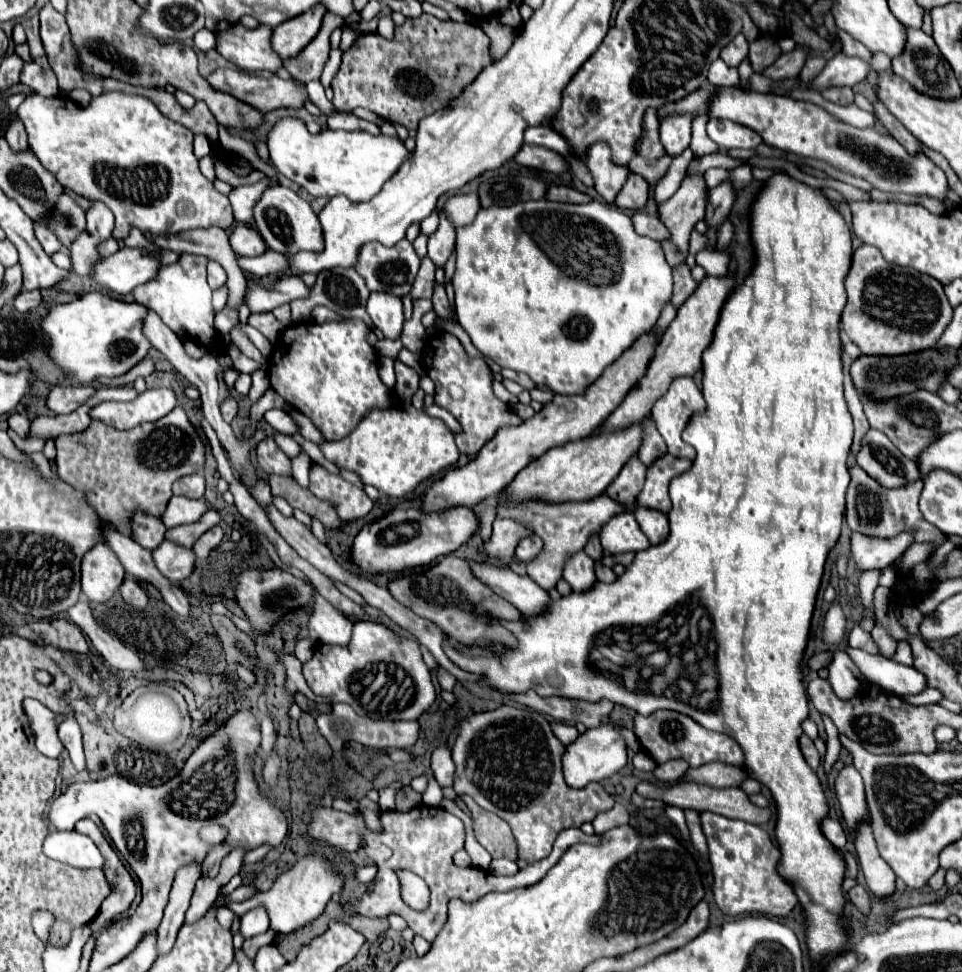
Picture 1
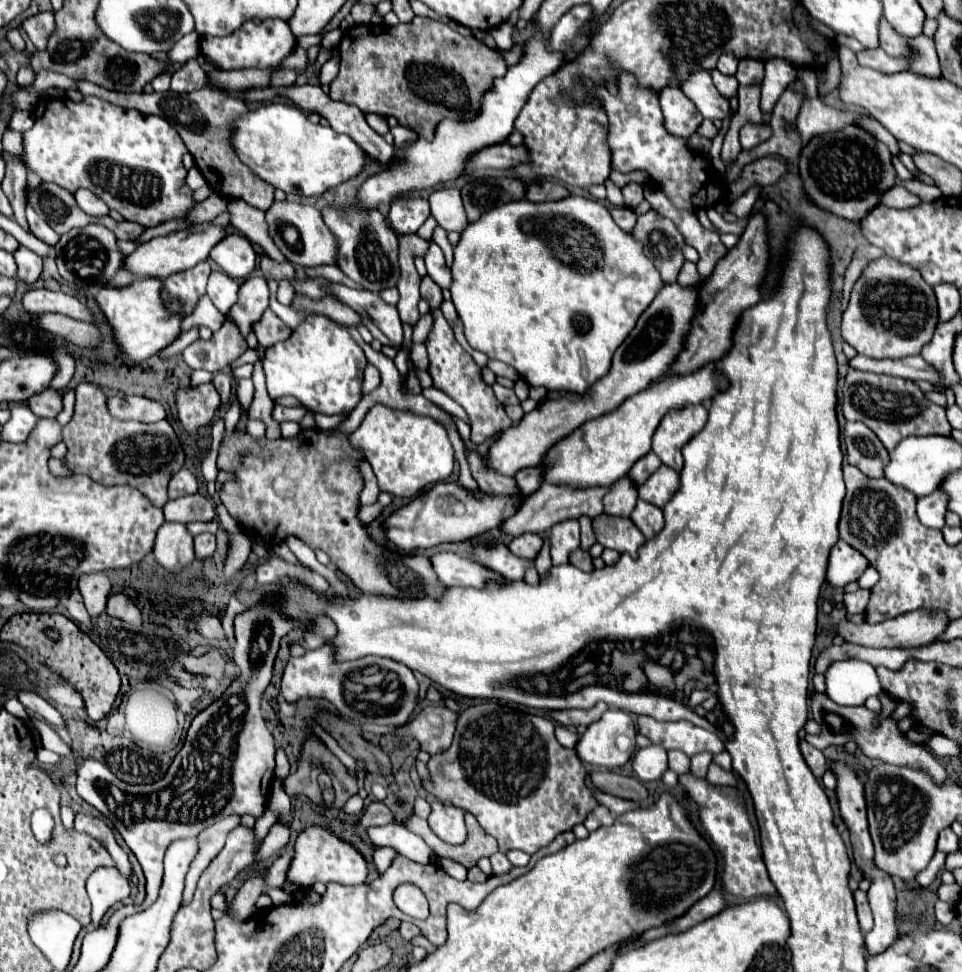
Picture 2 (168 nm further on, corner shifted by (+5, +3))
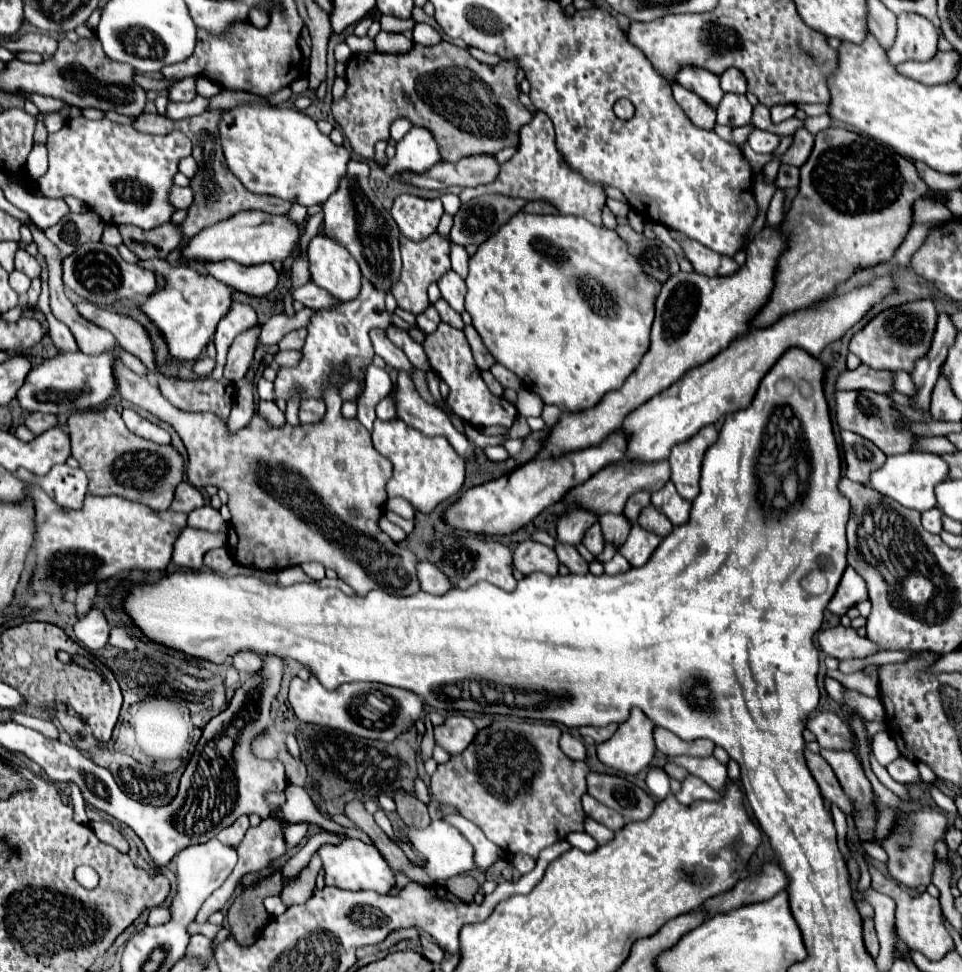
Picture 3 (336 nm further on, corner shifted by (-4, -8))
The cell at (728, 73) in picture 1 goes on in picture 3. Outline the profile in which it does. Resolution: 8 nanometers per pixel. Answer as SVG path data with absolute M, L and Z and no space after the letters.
M725 93L721 105L717 107L717 123L729 125L729 127L741 127L751 121L751 103L745 95L733 95Z

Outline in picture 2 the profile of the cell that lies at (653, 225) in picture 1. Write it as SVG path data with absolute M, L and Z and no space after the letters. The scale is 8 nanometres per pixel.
M610 208L610 214L612 214L614 222L626 232L630 232L636 224L636 214L630 208Z

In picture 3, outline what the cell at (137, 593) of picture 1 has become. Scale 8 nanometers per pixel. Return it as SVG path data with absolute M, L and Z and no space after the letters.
M115 625L115 627L111 629L111 639L109 639L109 643L111 643L113 647L117 647L117 649L129 653L129 651L133 651L133 649L137 647L139 639L133 639L131 633L127 631L127 627L123 627L123 625Z

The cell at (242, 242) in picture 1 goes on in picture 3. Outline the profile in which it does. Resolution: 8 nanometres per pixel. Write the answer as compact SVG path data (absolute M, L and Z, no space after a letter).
M217 261L205 267L217 281L249 295L267 295L275 289L279 277L271 263L241 265L237 261Z

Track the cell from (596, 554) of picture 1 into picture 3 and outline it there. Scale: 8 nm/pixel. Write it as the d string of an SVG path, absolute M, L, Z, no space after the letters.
M595 523L589 533L585 533L585 541L583 545L593 553L593 555L601 555L603 553L603 533L601 533L601 525Z

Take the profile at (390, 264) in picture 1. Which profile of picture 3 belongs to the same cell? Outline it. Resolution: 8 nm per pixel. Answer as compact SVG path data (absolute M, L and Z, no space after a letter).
M353 157L349 161L347 175L341 179L337 193L333 193L333 197L329 197L329 201L323 203L323 211L325 235L333 237L349 249L349 253L359 263L363 279L367 279L379 291L389 293L391 287L399 281L401 273L399 227L369 187L369 163L365 159Z

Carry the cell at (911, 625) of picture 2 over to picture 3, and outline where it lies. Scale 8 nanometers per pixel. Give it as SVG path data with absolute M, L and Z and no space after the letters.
M843 625L821 631L817 643L827 655L837 659L865 659L869 655L883 651L879 643L861 637L853 627L843 627Z

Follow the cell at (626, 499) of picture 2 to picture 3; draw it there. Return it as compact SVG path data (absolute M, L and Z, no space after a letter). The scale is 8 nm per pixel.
M605 513L599 517L599 525L603 529L603 537L605 541L611 541L615 543L615 547L619 547L627 535L629 535L629 529L631 529L631 521L621 513L621 515L615 515L615 513Z

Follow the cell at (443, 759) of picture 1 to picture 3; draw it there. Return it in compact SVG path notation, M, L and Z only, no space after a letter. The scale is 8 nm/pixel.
M449 715L445 723L435 727L435 741L449 755L459 755L465 751L469 741L473 741L477 727L465 715Z

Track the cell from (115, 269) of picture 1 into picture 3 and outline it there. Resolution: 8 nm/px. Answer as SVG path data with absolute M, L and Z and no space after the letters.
M241 211L231 219L219 221L201 233L197 233L183 249L181 259L187 263L211 263L233 259L243 265L255 265L265 261L283 261L291 255L299 237L299 229L285 215L269 215L261 211Z

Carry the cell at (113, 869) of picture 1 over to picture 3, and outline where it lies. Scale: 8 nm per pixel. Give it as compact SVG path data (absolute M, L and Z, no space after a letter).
M99 821L99 823L89 823L89 827L95 831L95 835L97 835L103 843L113 845L113 847L115 847L117 851L121 851L121 853L127 853L127 851L129 851L129 845L127 845L125 837L123 837L121 831L115 829L111 823Z

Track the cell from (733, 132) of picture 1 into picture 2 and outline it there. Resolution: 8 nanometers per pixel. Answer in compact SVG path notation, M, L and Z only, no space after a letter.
M746 124L742 130L740 130L740 144L744 150L750 150L754 146L758 146L760 142L768 140L770 138L770 128L764 126L764 124Z

